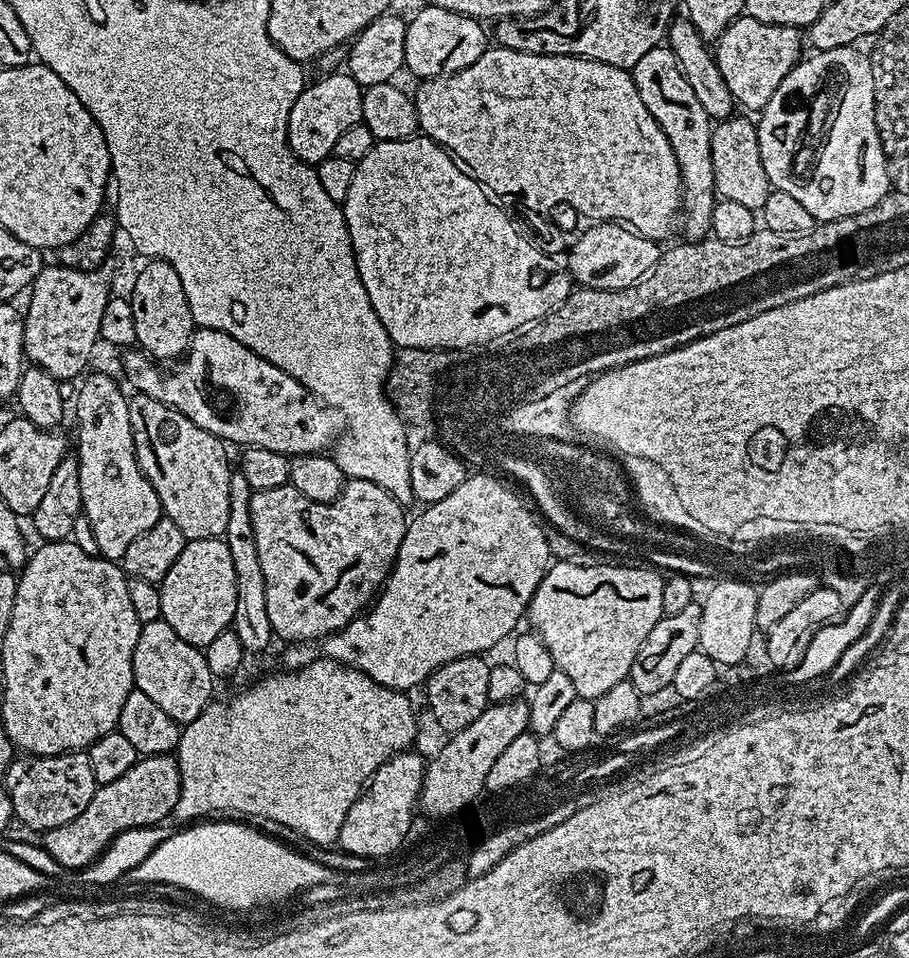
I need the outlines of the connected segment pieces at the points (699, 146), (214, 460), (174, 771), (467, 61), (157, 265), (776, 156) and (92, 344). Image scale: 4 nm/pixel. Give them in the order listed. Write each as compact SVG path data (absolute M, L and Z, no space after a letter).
M661 46L648 51L643 58L638 58L638 62L630 71L634 86L638 86L638 94L645 104L646 110L650 110L650 114L654 114L654 122L658 122L658 126L662 126L662 134L666 134L666 138L674 150L674 158L678 158L682 189L682 228L684 224L684 232L688 235L685 237L689 241L703 240L711 233L712 211L718 199L714 186L714 162L710 158L714 121L706 114L706 110L702 110L698 97L694 95L690 82L686 82L682 70L678 66L678 58L674 58L671 48Z
M133 395L128 405L136 461L158 494L161 513L182 530L185 541L223 537L226 522L230 522L230 478L234 471L233 465L228 465L225 441L149 396Z
M175 755L146 756L137 759L136 764L130 766L130 770L126 770L126 774L122 774L122 778L114 778L114 782L99 785L90 806L86 806L86 810L82 810L82 814L78 814L78 818L66 822L62 826L54 826L48 832L43 833L42 847L50 854L50 858L54 858L54 862L60 864L61 869L83 870L93 864L112 845L114 838L118 838L118 834L135 828L163 825L165 823L163 820L175 813L179 793L180 766Z
M427 6L421 7L422 10L417 14L416 17L413 18L412 21L408 20L406 27L404 29L404 68L407 71L412 71L416 78L420 80L432 80L436 76L449 76L450 74L454 74L458 70L466 70L470 67L474 62L478 62L478 58L483 54L484 49L489 47L490 40L484 37L484 28L485 25L481 23L481 21L473 20L471 16L463 16L462 14L458 14L457 12L451 12L450 10L446 10L445 8L429 8Z
M149 259L143 263L130 302L134 310L136 344L147 355L157 362L172 362L188 351L196 323L186 302L182 280L168 262Z
M835 48L801 59L758 113L756 133L768 181L800 202L816 222L870 210L890 190L876 129L872 61L858 49Z
M44 266L30 285L32 297L23 313L24 354L35 367L46 370L55 380L67 382L85 371L98 345L102 314L110 298L109 277L100 272L83 272L80 266L55 267Z

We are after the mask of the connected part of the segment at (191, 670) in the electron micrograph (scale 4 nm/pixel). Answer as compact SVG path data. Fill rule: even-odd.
M159 619L149 624L141 624L138 646L134 646L132 669L134 670L132 682L135 691L146 694L146 698L151 698L161 710L166 710L166 714L170 714L170 718L174 718L181 726L194 722L194 718L198 718L198 714L202 714L202 710L213 699L214 677L210 674L210 666L206 666L203 651L195 648L190 642L178 638L178 634L174 634L172 627L164 620Z

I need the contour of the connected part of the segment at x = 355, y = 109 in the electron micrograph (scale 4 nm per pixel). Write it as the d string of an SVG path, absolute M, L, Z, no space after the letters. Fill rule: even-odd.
M337 70L319 77L317 84L309 83L304 93L294 102L288 123L288 145L304 163L317 165L332 155L334 142L350 126L362 121L362 87L347 71Z

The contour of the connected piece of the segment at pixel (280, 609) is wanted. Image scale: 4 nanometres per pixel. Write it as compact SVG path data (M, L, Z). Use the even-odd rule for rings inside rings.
M349 479L344 488L338 494L336 500L329 504L319 504L310 498L306 498L297 488L291 484L283 484L274 490L262 490L253 492L250 498L250 518L254 526L254 542L258 546L258 562L262 562L262 578L266 578L266 614L270 614L270 626L277 637L288 642L312 642L308 640L323 641L325 636L333 636L338 630L342 630L351 620L355 620L373 603L374 597L379 593L383 583L388 579L396 555L402 546L402 538L408 529L408 520L404 516L405 509L382 486L365 480Z

